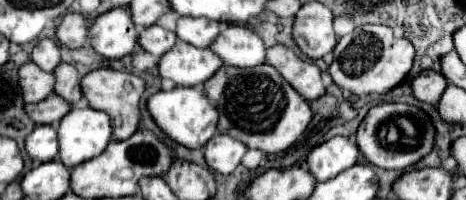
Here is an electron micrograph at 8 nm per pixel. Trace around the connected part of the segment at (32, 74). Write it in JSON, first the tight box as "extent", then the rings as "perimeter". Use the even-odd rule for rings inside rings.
{"extent":[18,62,52,104],"perimeter":[[[26,62],[18,68],[18,86],[26,104],[40,102],[52,94],[52,74],[42,72],[34,62]]]}

